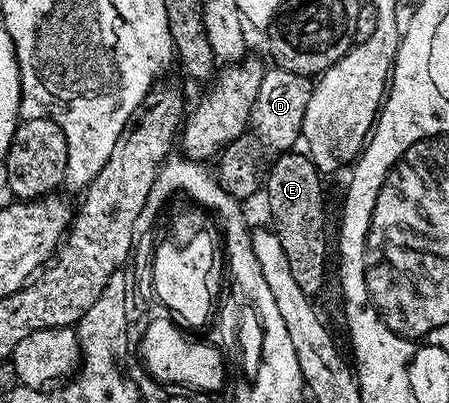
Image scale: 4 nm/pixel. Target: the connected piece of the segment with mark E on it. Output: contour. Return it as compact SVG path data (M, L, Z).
M283 152L270 166L265 174L265 194L267 190L267 206L271 209L271 218L275 235L281 240L281 248L285 248L285 257L289 260L289 269L293 271L293 281L309 296L316 296L323 290L327 280L327 230L323 225L327 222L327 210L323 207L323 182L319 170L306 153Z

